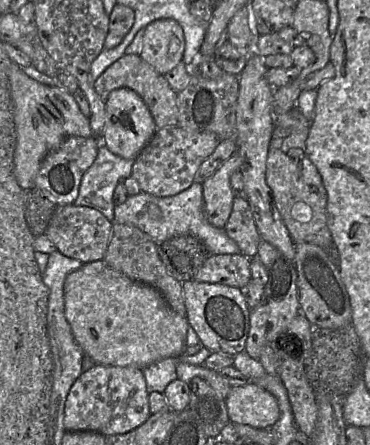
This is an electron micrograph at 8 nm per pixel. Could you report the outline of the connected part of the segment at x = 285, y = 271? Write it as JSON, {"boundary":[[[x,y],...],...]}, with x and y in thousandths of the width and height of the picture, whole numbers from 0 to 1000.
{"boundary":[[[716,539],[700,544],[692,575],[724,611],[703,679],[676,697],[673,748],[662,787],[684,807],[700,811],[714,778],[746,769],[759,751],[773,746],[789,719],[811,706],[811,683],[803,643],[803,611],[789,587]]]}

